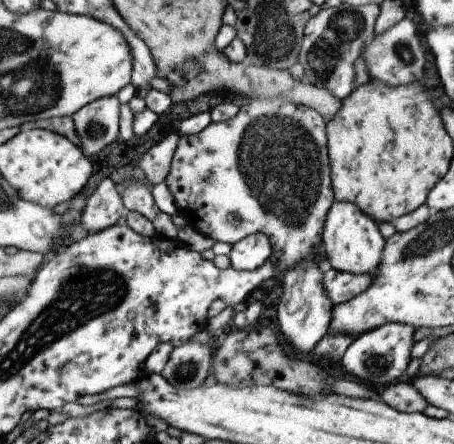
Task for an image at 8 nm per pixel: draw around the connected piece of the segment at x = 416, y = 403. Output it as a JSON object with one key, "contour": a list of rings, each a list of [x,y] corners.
{"contour":[[[407,379],[389,383],[378,392],[378,398],[399,412],[421,413],[427,405],[426,400]]]}

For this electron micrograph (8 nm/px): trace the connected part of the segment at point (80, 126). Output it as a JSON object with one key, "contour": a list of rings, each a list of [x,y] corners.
{"contour":[[[116,95],[101,97],[70,116],[78,136],[77,144],[85,156],[99,152],[118,138],[119,105]]]}

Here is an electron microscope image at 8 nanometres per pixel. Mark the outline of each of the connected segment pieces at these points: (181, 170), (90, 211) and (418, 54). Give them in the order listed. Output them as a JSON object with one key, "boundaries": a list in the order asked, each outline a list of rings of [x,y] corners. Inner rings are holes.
{"boundaries":[[[[273,97],[270,99],[253,99],[243,104],[239,103],[237,114],[229,120],[218,123],[211,121],[197,134],[180,136],[164,180],[167,188],[170,188],[177,214],[183,217],[186,225],[199,230],[201,234],[206,234],[214,241],[221,241],[222,243],[235,244],[238,240],[253,233],[267,235],[272,248],[272,253],[267,261],[274,267],[277,267],[280,270],[280,274],[283,274],[288,268],[294,267],[295,263],[302,263],[303,259],[317,259],[319,262],[325,262],[326,255],[322,250],[322,228],[326,212],[333,203],[325,127],[325,121],[314,110],[293,104],[287,99]]],[[[104,178],[87,198],[78,224],[87,233],[98,233],[120,223],[126,211],[116,186],[111,179]]],[[[403,18],[395,26],[380,34],[374,35],[365,49],[362,50],[367,72],[371,80],[385,83],[390,87],[421,82],[423,80],[423,64],[425,64],[425,50],[419,40],[417,26],[410,19]]]]}

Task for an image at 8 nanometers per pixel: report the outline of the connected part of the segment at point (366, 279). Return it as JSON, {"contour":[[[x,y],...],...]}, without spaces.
{"contour":[[[324,267],[323,274],[322,287],[333,306],[361,294],[376,276],[375,271],[354,275],[333,270],[331,267]]]}

